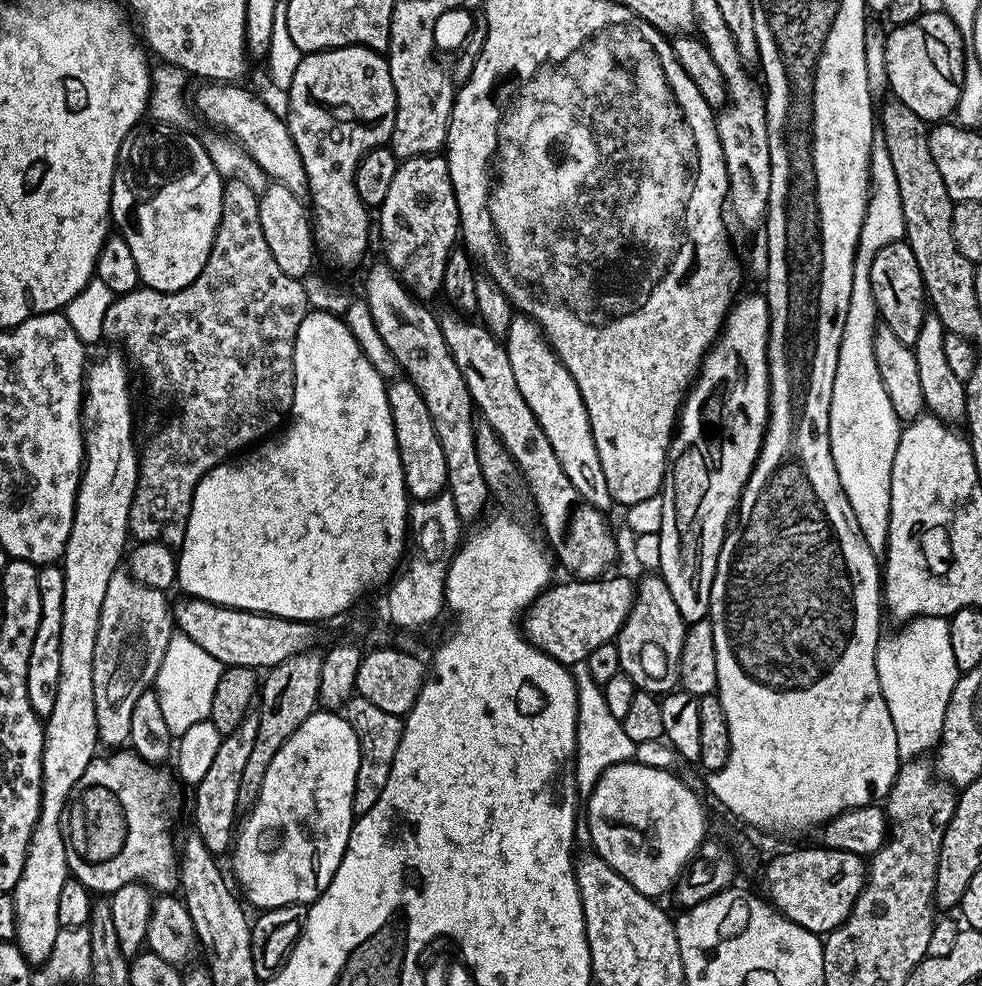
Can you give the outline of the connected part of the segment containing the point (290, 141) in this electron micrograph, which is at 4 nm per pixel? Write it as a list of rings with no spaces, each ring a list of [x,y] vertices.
[[[204,82],[196,92],[196,108],[202,115],[212,115],[225,133],[232,132],[231,139],[243,151],[248,152],[254,162],[265,171],[269,181],[286,186],[286,190],[294,190],[302,198],[308,195],[306,170],[302,166],[302,158],[298,158],[298,146],[294,146],[294,138],[290,138],[290,130],[285,117],[280,116],[272,108],[267,108],[256,96],[251,96],[236,82]]]

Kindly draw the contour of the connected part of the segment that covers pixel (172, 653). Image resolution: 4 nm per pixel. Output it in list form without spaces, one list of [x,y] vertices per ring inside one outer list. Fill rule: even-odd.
[[[183,634],[173,635],[154,685],[158,702],[162,702],[162,718],[166,718],[166,726],[170,726],[173,737],[179,738],[183,732],[190,730],[190,726],[194,726],[194,722],[211,717],[214,689],[218,687],[221,671],[220,663],[206,654],[198,642]]]

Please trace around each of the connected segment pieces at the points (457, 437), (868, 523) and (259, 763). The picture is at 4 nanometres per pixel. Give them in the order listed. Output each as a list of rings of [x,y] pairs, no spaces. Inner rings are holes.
[[[379,263],[369,270],[368,277],[364,280],[362,299],[368,305],[370,318],[374,318],[374,326],[378,326],[378,334],[382,334],[382,342],[386,342],[390,354],[394,354],[397,369],[411,380],[414,386],[418,386],[422,398],[426,398],[426,410],[430,410],[430,418],[434,422],[438,442],[442,444],[442,454],[446,454],[447,491],[452,493],[454,506],[458,506],[461,521],[468,522],[483,510],[484,503],[490,498],[488,484],[484,481],[476,453],[476,429],[474,419],[472,420],[474,405],[468,393],[468,387],[450,354],[450,346],[446,346],[446,338],[442,338],[437,313],[432,313],[428,306],[417,300],[387,263]]]
[[[882,142],[873,143],[871,148],[871,162],[869,164],[869,193],[868,212],[864,215],[862,230],[858,234],[856,247],[856,261],[854,262],[854,282],[850,290],[850,310],[846,310],[846,330],[842,330],[842,346],[838,350],[838,370],[834,374],[834,390],[830,394],[830,454],[834,458],[834,470],[838,470],[838,482],[842,482],[842,490],[850,502],[850,510],[854,510],[854,518],[858,522],[860,532],[866,538],[866,546],[877,554],[883,553],[888,547],[888,523],[890,522],[890,474],[894,466],[894,454],[898,450],[898,442],[902,431],[902,422],[894,414],[894,406],[890,406],[890,394],[886,394],[886,386],[882,386],[882,374],[878,374],[878,362],[874,360],[874,338],[878,327],[878,313],[874,302],[874,290],[870,290],[870,266],[874,266],[874,254],[882,250],[882,246],[890,246],[890,242],[904,240],[904,215],[902,214],[902,198],[898,194],[898,178],[895,177],[894,166],[890,163],[890,154]]]
[[[309,650],[299,652],[286,662],[275,664],[273,668],[267,669],[265,678],[258,688],[258,708],[255,713],[258,718],[258,735],[254,741],[254,747],[250,758],[246,758],[246,766],[242,773],[242,786],[238,786],[237,809],[247,810],[254,806],[258,794],[262,790],[262,778],[266,778],[266,770],[270,762],[274,762],[274,754],[282,750],[282,746],[317,711],[320,704],[320,691],[318,682],[322,682],[322,656],[318,651]]]

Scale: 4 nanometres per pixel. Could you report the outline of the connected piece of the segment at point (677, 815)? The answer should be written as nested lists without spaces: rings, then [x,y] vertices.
[[[615,764],[600,775],[594,790],[586,798],[588,804],[588,836],[592,839],[595,855],[605,860],[615,872],[622,874],[634,890],[653,898],[663,892],[671,893],[680,871],[688,859],[700,849],[706,839],[704,808],[700,800],[675,776],[664,768],[651,768],[648,764]]]

